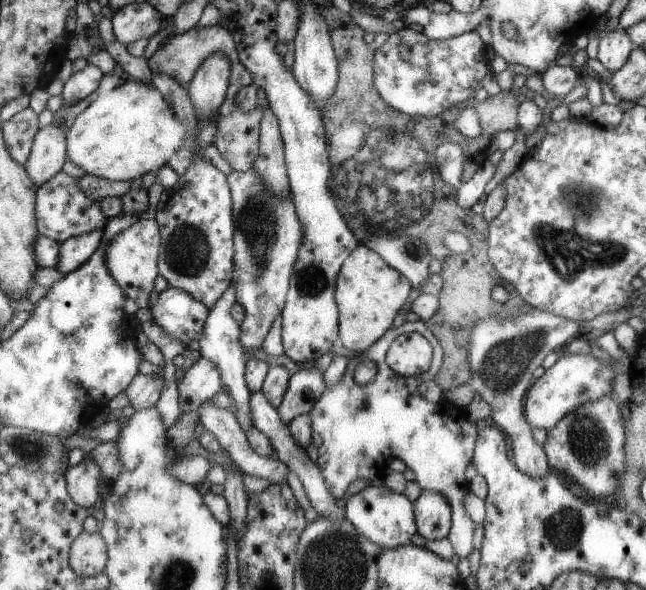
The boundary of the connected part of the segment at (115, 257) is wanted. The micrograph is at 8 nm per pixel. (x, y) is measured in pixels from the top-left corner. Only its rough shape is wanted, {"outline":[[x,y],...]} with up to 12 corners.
{"outline":[[142,219],[106,248],[106,268],[140,308],[161,274],[161,227]]}

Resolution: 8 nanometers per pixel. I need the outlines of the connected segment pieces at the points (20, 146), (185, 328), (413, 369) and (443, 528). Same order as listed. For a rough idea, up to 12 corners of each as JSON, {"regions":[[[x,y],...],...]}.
{"regions":[[[29,107],[4,123],[6,146],[18,164],[28,160],[38,129]],[[170,286],[153,321],[186,346],[200,341],[209,307]],[[418,332],[402,333],[387,362],[402,376],[422,375],[432,345]],[[424,490],[414,502],[418,534],[448,537],[452,508],[442,494]]]}

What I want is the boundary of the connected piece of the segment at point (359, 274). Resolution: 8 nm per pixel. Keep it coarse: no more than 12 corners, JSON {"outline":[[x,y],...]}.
{"outline":[[360,243],[337,280],[339,345],[386,334],[410,279]]}

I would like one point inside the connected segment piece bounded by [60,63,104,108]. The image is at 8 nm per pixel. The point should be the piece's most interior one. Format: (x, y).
(81, 84)

